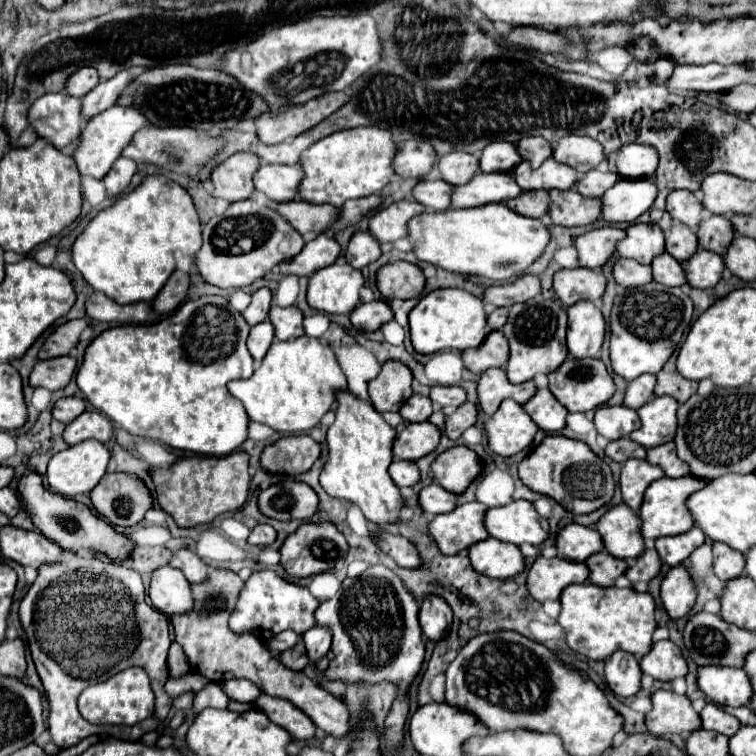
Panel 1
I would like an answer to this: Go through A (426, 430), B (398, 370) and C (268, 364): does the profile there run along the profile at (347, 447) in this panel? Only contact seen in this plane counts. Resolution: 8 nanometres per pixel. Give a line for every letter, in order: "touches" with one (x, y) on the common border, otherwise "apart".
A: touches (392, 444)
B: touches (374, 407)
C: touches (336, 395)

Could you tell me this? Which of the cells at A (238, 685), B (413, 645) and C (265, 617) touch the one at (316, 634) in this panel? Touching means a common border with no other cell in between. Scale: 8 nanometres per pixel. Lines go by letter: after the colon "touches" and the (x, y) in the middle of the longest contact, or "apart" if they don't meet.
A: apart
B: touches (331, 631)
C: touches (308, 629)

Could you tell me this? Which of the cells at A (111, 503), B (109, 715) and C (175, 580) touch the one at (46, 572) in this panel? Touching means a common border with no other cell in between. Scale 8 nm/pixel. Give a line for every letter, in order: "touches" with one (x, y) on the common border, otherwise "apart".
A: apart
B: touches (108, 678)
C: touches (157, 608)

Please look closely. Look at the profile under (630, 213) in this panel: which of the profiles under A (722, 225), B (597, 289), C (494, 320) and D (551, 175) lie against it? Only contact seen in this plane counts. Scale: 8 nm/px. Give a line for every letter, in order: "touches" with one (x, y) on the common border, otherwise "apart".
A: apart
B: apart
C: apart
D: apart

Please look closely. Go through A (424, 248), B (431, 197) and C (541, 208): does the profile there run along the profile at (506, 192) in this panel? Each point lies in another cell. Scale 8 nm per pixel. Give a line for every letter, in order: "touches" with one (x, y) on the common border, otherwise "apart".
A: touches (478, 207)
B: touches (451, 196)
C: touches (514, 197)

